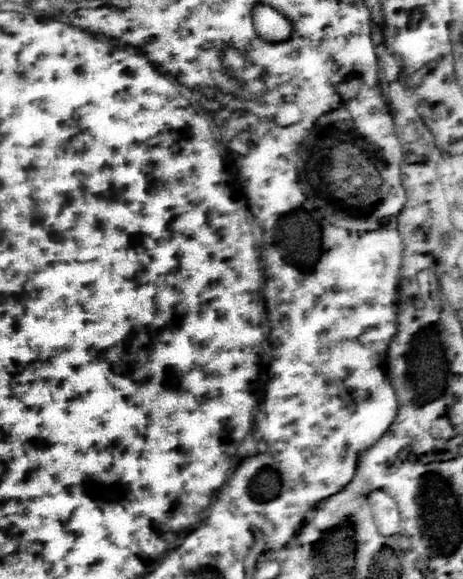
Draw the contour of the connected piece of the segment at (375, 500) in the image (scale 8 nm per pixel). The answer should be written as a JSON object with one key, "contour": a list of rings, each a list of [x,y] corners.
{"contour":[[[375,490],[369,494],[369,504],[375,512],[377,518],[377,528],[383,536],[393,536],[399,532],[399,514],[397,514],[397,504],[395,500],[383,492]]]}

